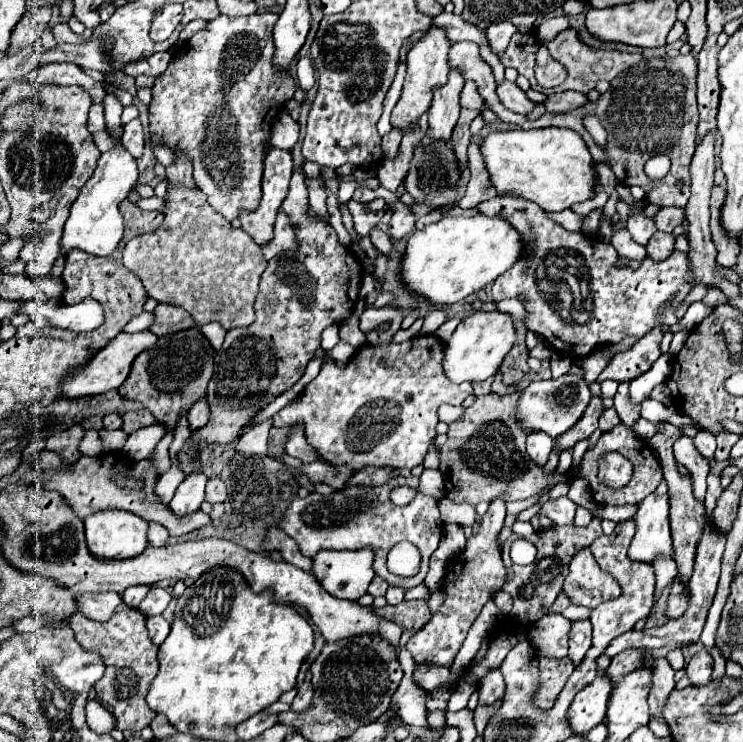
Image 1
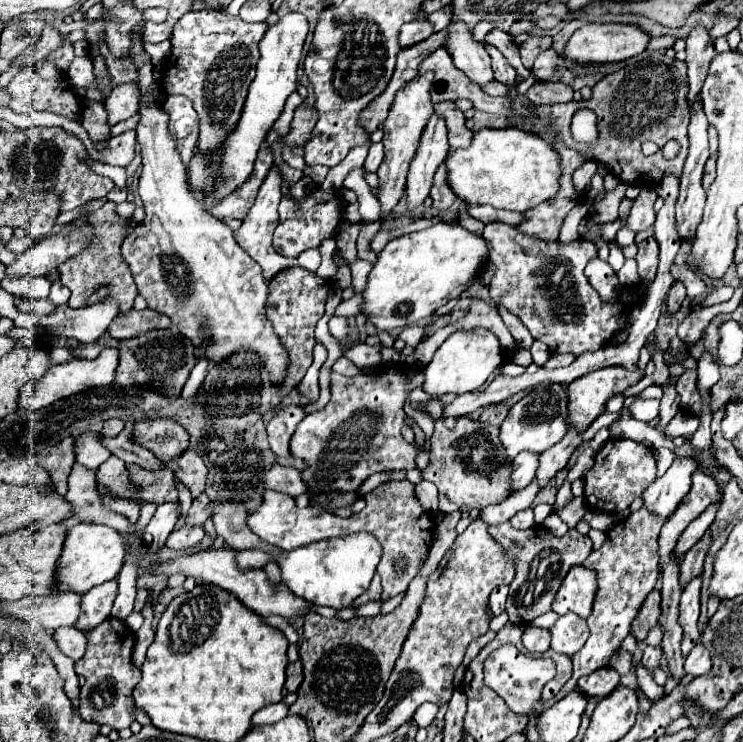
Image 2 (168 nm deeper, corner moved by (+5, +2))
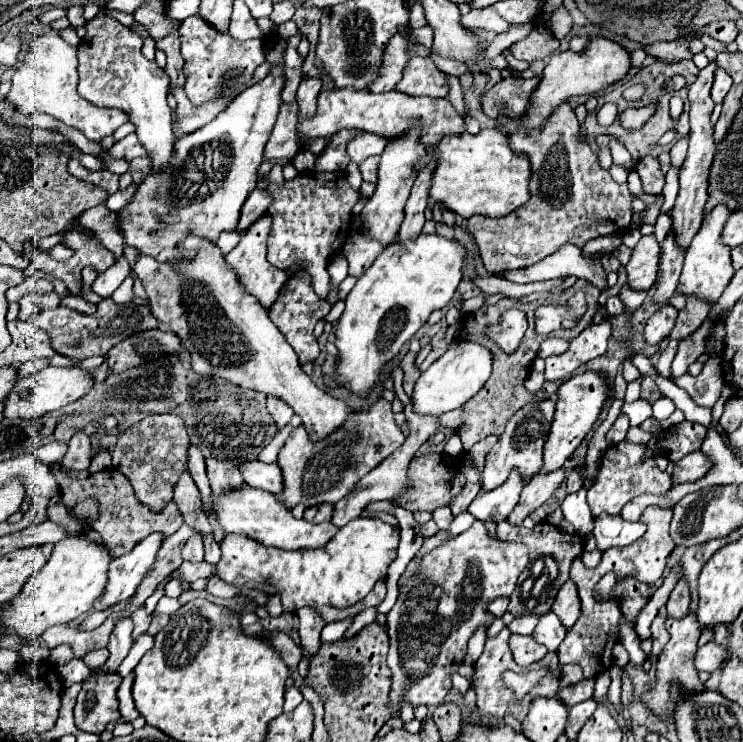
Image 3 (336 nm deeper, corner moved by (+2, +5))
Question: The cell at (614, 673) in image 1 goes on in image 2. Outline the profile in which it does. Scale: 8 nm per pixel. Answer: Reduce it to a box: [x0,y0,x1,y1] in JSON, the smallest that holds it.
[577,666,621,696]

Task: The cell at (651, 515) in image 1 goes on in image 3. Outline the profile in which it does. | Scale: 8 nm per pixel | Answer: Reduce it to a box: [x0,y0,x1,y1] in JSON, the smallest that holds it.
[672,451,712,485]

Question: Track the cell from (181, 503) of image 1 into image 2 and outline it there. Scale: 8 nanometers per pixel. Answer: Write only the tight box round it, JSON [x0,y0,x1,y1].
[143,500,181,554]

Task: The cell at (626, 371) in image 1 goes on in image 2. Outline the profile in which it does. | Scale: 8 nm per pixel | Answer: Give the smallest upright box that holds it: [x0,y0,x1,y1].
[569,366,641,430]

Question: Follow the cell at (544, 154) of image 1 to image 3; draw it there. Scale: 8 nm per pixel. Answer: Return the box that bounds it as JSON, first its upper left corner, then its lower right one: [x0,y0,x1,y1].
[414,129,528,219]

